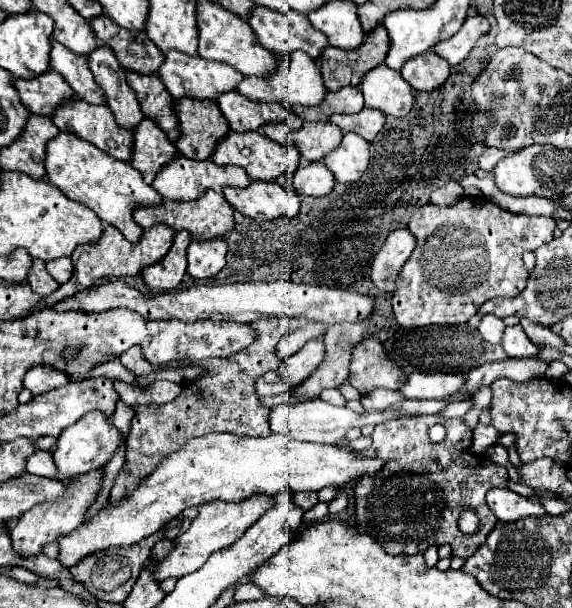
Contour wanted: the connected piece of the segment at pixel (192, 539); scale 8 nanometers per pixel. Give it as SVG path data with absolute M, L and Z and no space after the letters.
M254 495L242 503L224 503L224 501L212 501L200 507L200 515L190 523L190 527L176 537L176 547L170 551L170 557L154 563L154 579L160 583L168 577L182 577L186 573L192 573L200 569L206 559L220 549L230 547L236 539L244 535L244 531L272 505L272 497L268 495Z

